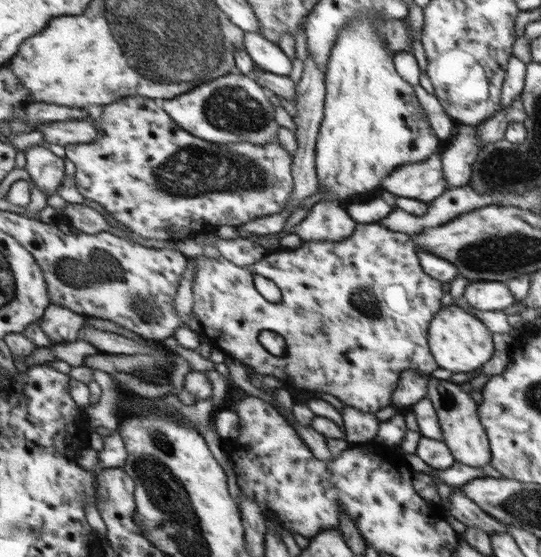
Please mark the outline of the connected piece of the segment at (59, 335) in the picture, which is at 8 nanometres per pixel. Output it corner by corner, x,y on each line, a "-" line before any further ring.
52,303
40,324
54,342
67,344
80,339
87,318
67,306

